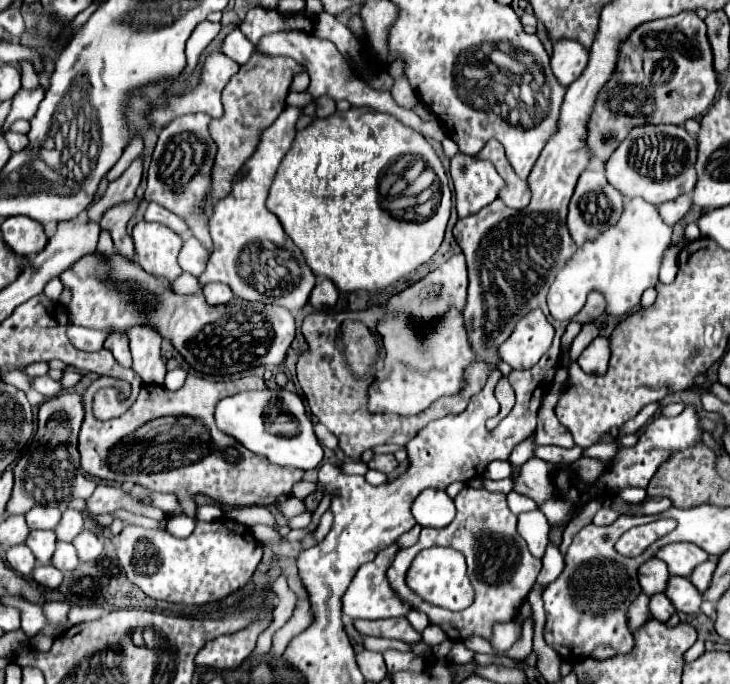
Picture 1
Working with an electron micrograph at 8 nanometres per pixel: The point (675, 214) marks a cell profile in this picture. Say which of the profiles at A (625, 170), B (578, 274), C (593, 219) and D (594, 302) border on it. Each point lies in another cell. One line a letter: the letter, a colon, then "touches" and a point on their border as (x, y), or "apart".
A: touches (674, 198)
B: touches (661, 217)
C: apart
D: apart

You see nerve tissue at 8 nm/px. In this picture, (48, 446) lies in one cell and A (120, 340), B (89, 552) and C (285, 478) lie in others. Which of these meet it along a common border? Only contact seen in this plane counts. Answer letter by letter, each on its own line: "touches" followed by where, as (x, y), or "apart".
A: apart
B: apart
C: touches (77, 444)

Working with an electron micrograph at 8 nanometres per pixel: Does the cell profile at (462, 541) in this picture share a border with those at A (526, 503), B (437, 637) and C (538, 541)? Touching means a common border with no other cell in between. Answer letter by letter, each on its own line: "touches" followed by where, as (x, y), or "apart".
A: touches (509, 507)
B: touches (440, 627)
C: touches (525, 540)

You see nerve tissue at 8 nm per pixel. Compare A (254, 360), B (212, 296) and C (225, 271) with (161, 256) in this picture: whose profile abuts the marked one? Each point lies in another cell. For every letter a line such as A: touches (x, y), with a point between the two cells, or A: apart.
A: touches (151, 273)
B: apart
C: apart

